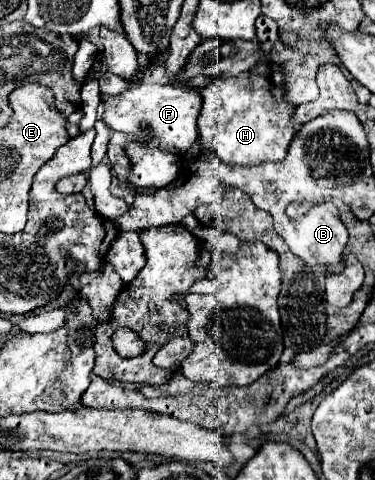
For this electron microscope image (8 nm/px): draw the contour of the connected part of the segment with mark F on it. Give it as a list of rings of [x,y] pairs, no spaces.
[[[140,85],[134,89],[126,89],[118,95],[104,95],[104,115],[102,121],[110,131],[120,131],[128,137],[134,135],[150,135],[160,143],[162,149],[184,155],[184,151],[196,141],[198,129],[194,127],[200,115],[200,89],[188,85]]]

